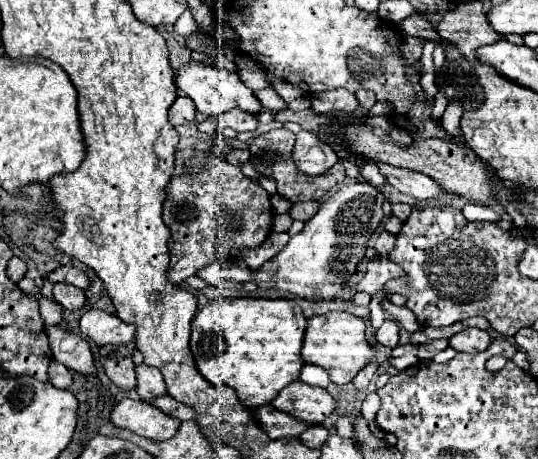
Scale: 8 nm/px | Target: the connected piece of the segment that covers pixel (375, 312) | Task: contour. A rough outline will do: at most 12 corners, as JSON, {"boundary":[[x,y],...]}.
{"boundary":[[376,294],[370,302],[370,320],[378,330],[384,322],[384,310],[380,308],[380,296]]}

